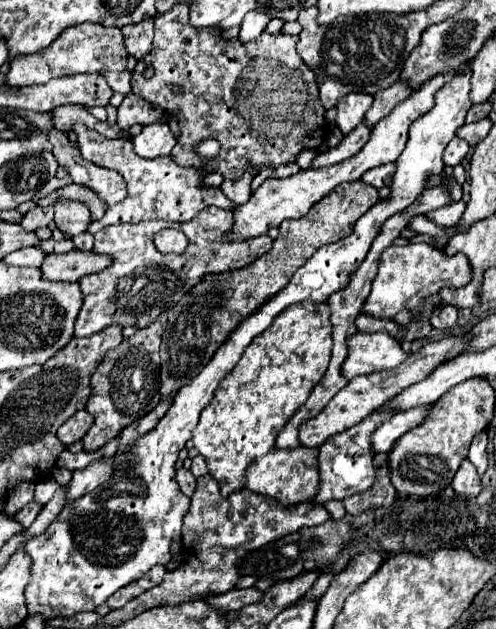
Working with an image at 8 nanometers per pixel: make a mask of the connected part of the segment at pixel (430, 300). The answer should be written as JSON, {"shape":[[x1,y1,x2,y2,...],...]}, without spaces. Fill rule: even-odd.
{"shape":[[410,243,406,247,390,245,382,253,378,275,372,283,372,291,362,307,362,313,382,319,392,319,402,309,430,315,440,305,438,301,440,289,464,287,470,283,470,279,472,279,472,265,468,257,462,253,448,257,440,249,434,249,426,243]]}

